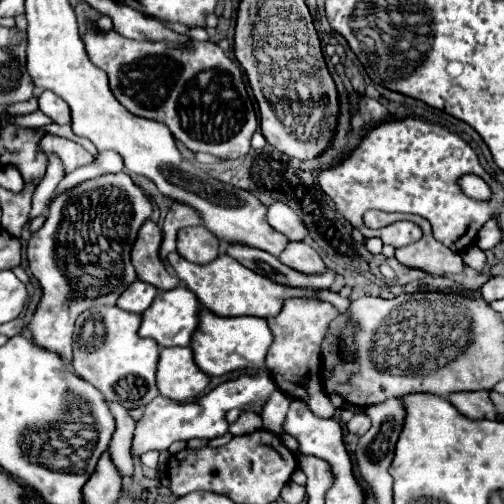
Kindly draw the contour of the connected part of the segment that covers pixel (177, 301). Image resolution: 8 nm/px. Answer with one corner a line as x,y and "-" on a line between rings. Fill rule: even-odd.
178,286
174,290
168,292
158,292
156,300
152,302
152,308
148,308
142,314
142,326
138,330
138,334
142,338
152,338
158,342
158,346
168,348
168,346
190,346
192,334
198,328
200,322
200,310
204,306
200,304
200,300
184,286

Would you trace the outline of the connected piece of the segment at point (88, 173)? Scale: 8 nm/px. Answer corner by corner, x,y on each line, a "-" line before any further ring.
114,150
98,152
92,164
80,166
74,172
66,174
66,178
56,188
56,194
64,192
68,188
74,188
74,184
80,184
84,180
96,178
96,176
102,176
102,174
108,174
108,172
122,172
122,170
124,170
124,162
122,162
122,156
118,152
114,152

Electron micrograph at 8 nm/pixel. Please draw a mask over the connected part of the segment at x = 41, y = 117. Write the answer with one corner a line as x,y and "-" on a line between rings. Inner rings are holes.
36,110
36,112
28,114
28,116
16,118
16,122
18,122
20,126
30,126
30,128
40,128
40,126
48,126
48,124
52,124
52,118
50,118
50,116
46,116
44,112

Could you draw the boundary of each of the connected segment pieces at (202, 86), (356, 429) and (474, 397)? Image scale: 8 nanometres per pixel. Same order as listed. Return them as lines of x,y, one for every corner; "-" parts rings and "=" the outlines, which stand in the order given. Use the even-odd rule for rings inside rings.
88,22
88,30
84,34
84,46
88,58
106,72
110,90
116,100
134,116
142,116
148,120
162,122
170,128
174,138
182,142
192,152
206,152
218,156
222,160
236,160
248,154
250,138
258,128
258,120
248,98
242,70
240,66
226,56
226,52
214,42
196,42
192,44
170,44
164,40
150,42
150,40
130,40
118,34
116,30
102,32
92,22
-
198,50
212,50
208,56
198,56
=
358,412
358,414
354,414
354,418
346,424
346,428
348,428
348,432
352,432
352,434
356,434
356,436
364,436
364,432
368,432
368,428
370,428
370,420
368,420
368,416
366,416
364,412
=
486,390
480,392
456,392
448,396
452,406
470,420
482,420
482,418
496,418
496,408
490,400
490,394

